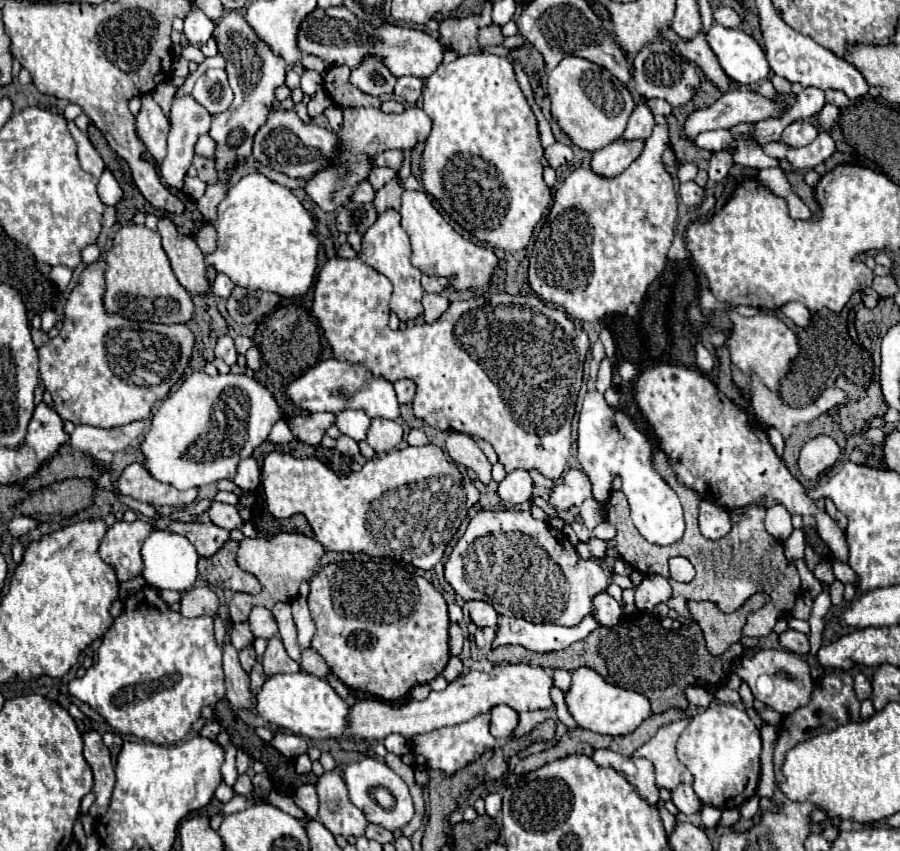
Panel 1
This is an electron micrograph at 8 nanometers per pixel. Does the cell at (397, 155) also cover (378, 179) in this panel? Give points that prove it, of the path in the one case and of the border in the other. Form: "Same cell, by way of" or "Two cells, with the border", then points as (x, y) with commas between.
Two cells, with the border (374, 167), (378, 168), (388, 166), (389, 168), (392, 168), (396, 171)

